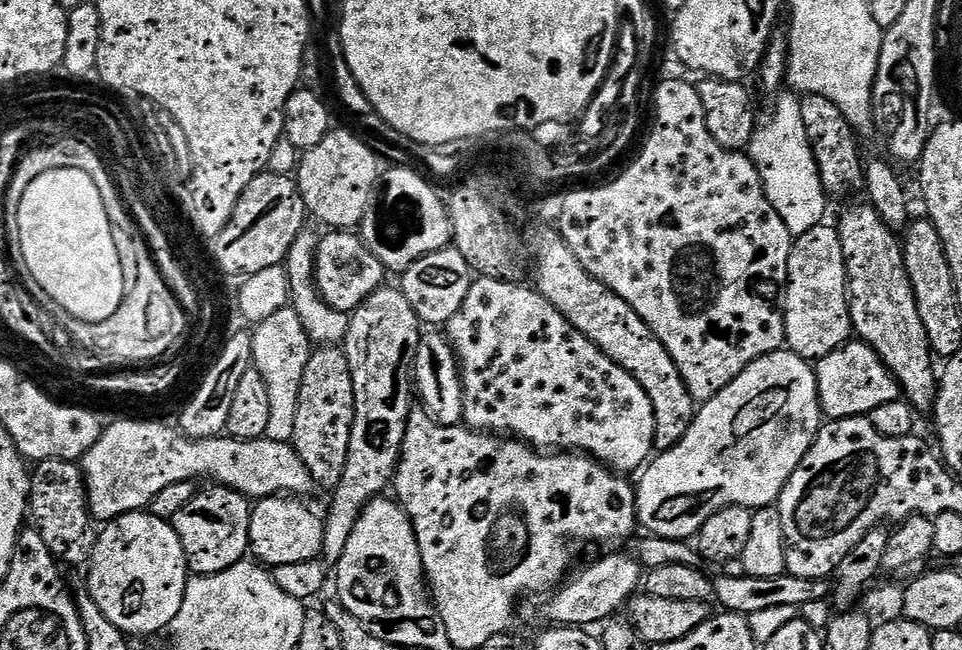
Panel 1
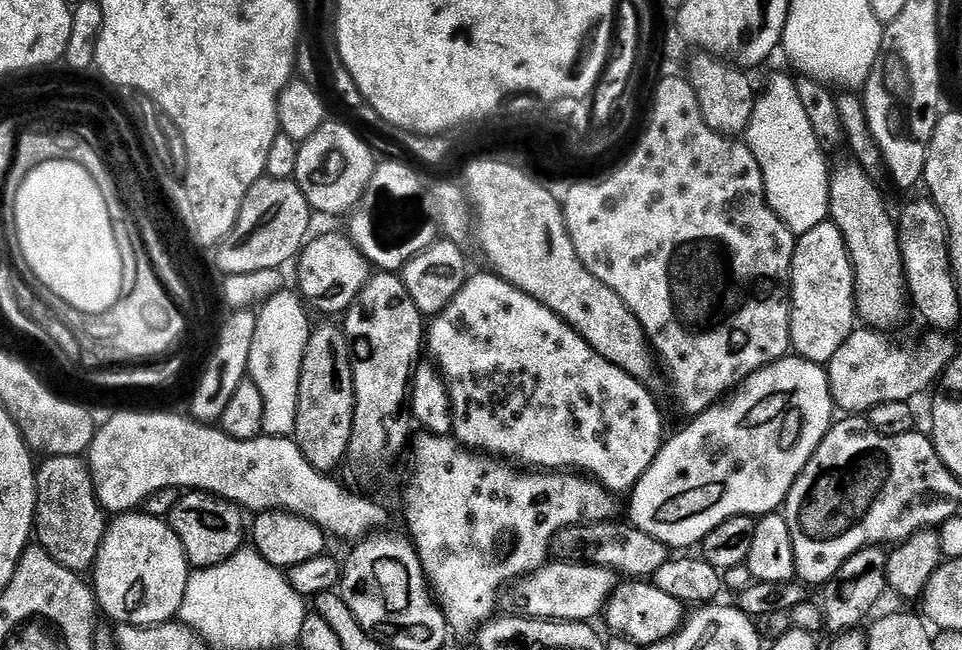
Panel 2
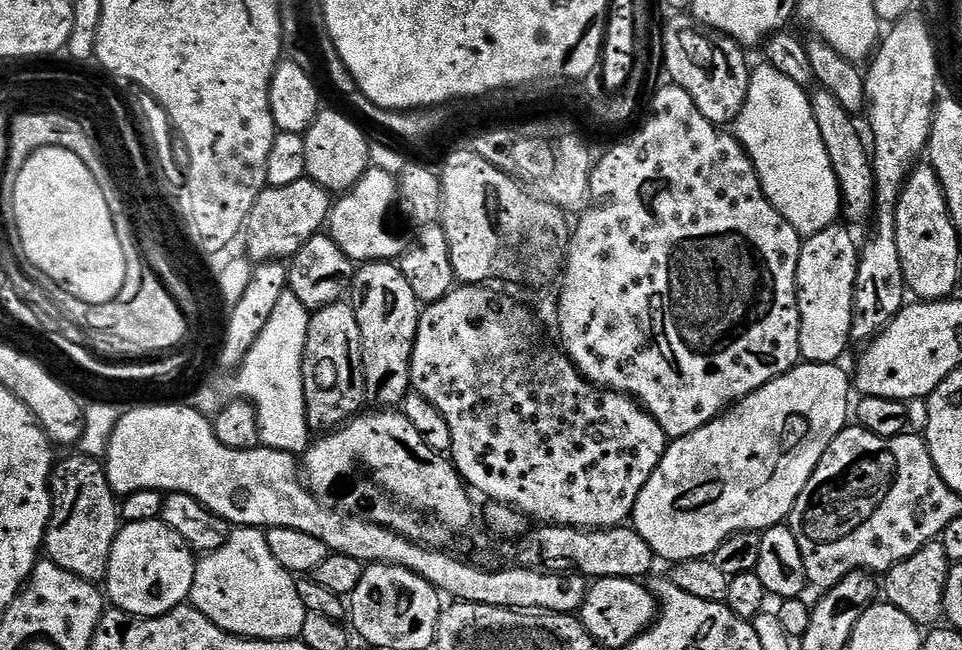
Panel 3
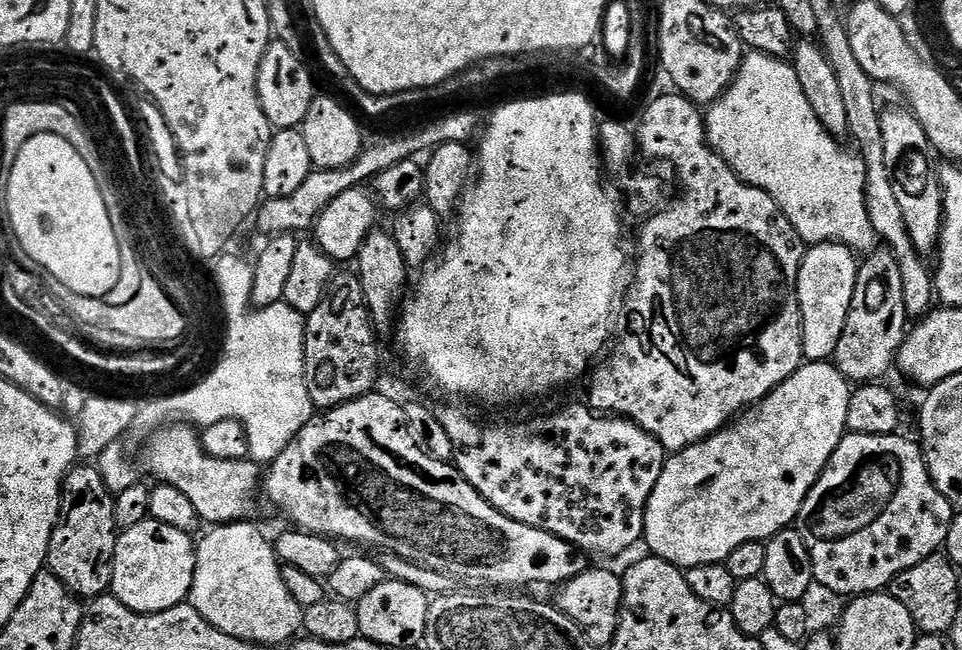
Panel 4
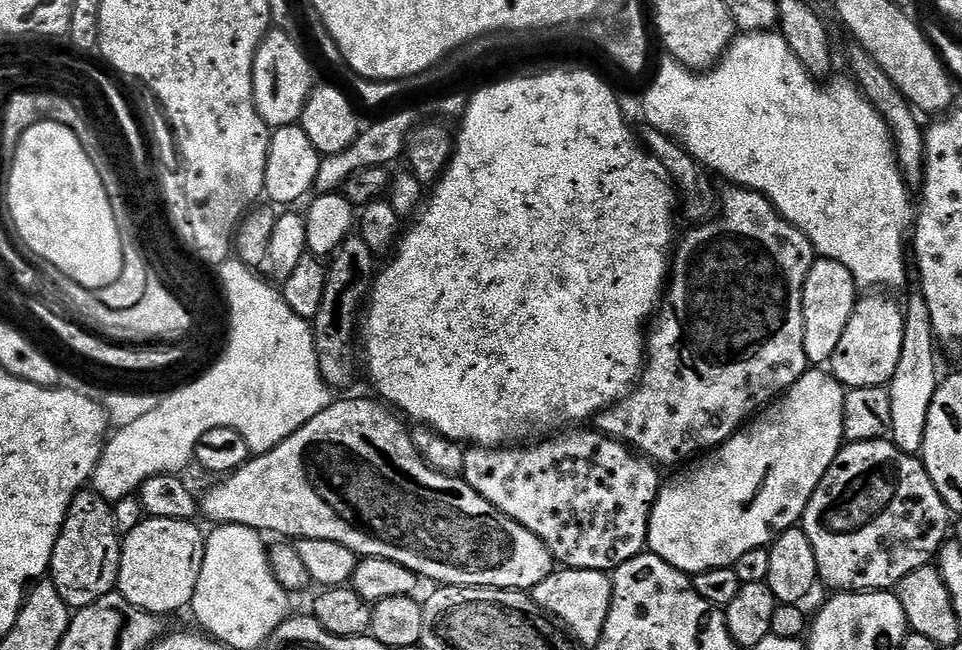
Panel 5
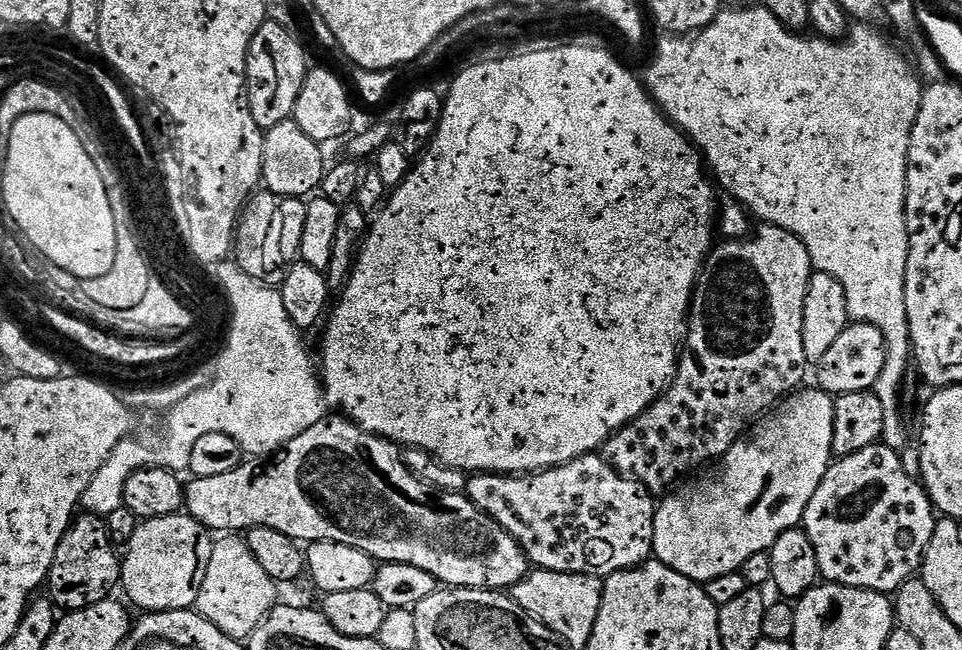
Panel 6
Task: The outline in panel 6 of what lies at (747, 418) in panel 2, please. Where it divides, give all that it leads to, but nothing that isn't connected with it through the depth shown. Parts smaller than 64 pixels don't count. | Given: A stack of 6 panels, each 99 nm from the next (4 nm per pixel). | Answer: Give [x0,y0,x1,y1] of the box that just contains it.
[652,386,836,582]

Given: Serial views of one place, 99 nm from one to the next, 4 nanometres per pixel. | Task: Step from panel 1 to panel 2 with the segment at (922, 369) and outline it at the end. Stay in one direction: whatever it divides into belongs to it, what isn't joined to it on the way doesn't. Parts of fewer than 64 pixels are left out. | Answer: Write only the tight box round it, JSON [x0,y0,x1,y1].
[828,158,906,330]

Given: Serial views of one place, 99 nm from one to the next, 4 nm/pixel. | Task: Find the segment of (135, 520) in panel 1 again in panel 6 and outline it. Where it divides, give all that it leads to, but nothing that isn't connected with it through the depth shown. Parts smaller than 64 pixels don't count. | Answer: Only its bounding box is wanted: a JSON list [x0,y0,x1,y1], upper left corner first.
[122,514,213,613]

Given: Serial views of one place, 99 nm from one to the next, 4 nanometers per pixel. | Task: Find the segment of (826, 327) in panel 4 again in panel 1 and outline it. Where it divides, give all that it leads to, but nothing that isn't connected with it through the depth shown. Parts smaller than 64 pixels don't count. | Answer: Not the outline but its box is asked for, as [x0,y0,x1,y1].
[784,222,853,362]

